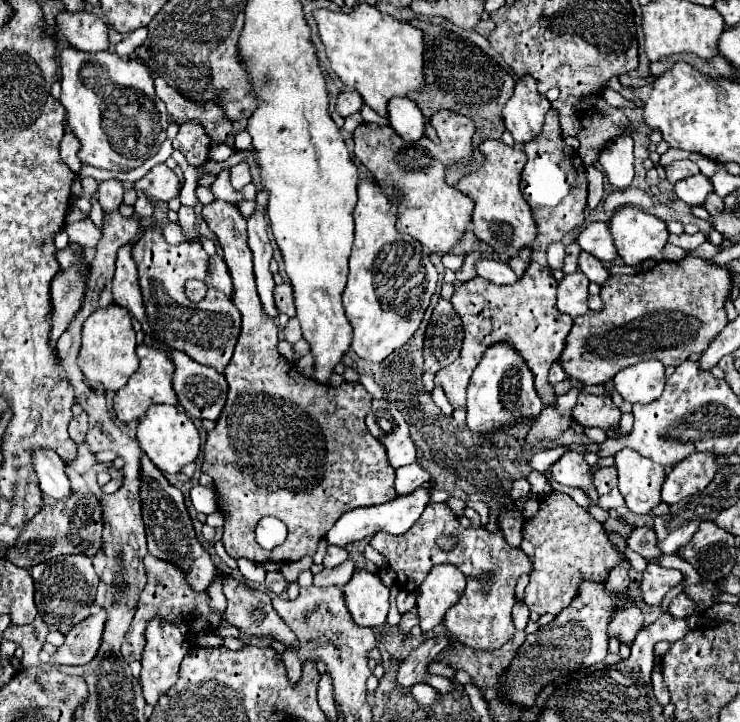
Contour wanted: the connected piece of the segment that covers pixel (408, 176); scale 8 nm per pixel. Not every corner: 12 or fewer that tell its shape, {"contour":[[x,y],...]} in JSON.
{"contour":[[442,109],[440,143],[356,127],[360,163],[388,197],[396,229],[450,253],[474,201],[446,185],[468,163],[474,121]]}

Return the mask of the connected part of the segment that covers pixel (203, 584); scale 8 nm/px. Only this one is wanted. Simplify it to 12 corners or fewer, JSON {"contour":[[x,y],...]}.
{"contour":[[142,455],[148,553],[194,591],[218,575],[182,493]]}

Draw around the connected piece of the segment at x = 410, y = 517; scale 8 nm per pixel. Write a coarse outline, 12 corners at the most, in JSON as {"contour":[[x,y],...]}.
{"contour":[[418,487],[394,501],[344,513],[326,533],[346,547],[378,531],[406,533],[430,503]]}

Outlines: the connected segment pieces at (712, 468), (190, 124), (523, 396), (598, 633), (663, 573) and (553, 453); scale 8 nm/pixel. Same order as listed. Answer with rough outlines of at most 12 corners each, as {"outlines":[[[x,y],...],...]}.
{"outlines":[[[694,453],[668,473],[662,501],[700,493],[724,465],[714,453]],[[196,121],[180,125],[172,147],[190,165],[206,163],[210,139]],[[490,345],[466,395],[486,433],[544,409],[510,345]],[[582,581],[526,637],[504,697],[532,705],[556,677],[602,665],[608,621],[632,599]],[[648,563],[640,579],[640,597],[658,605],[682,579],[678,569]],[[564,447],[544,449],[528,459],[528,465],[540,473],[546,473]]]}

